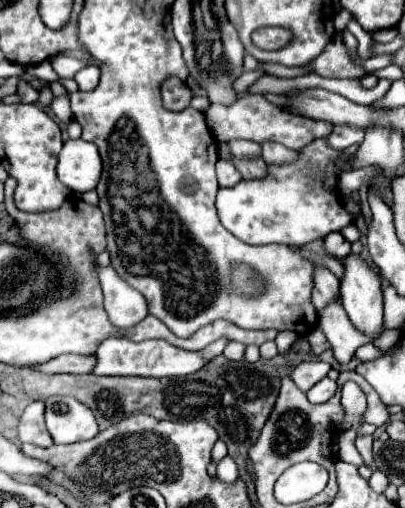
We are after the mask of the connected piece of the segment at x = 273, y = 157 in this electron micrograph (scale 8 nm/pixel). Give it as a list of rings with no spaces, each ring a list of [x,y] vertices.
[[[265,142],[263,144],[263,160],[267,162],[267,166],[281,166],[281,164],[291,164],[295,162],[299,156],[299,152],[289,150],[285,146],[279,146],[275,142]]]

